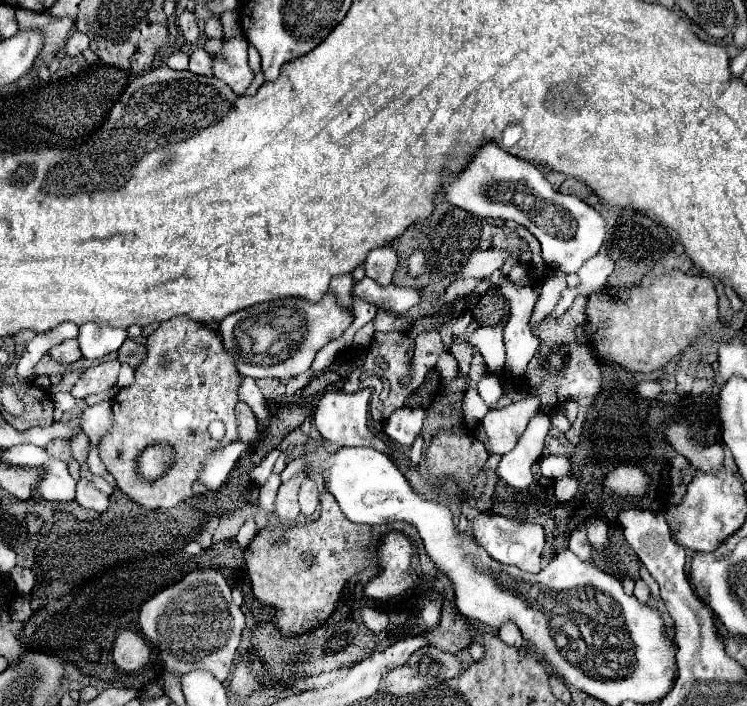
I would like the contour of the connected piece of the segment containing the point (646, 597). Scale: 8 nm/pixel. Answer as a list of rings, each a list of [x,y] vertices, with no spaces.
[[[636,581],[636,591],[634,591],[634,597],[642,603],[642,605],[650,605],[652,603],[652,597],[650,597],[650,589],[644,581]]]

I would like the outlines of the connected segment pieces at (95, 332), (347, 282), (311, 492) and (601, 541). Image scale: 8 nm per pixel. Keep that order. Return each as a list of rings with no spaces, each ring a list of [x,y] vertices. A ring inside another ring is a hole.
[[[84,323],[80,327],[80,349],[82,355],[90,361],[94,359],[102,359],[108,353],[114,353],[122,347],[126,339],[126,329],[118,329],[118,327],[100,327],[96,323]]]
[[[338,275],[338,277],[334,277],[332,283],[330,283],[330,291],[338,297],[338,303],[340,303],[342,307],[346,307],[346,309],[352,307],[352,295],[350,295],[352,285],[354,285],[352,275]]]
[[[306,477],[300,485],[300,509],[304,517],[312,517],[318,507],[318,489],[314,479]]]
[[[594,519],[586,525],[586,533],[588,533],[588,541],[590,545],[600,551],[608,547],[608,525],[602,519]]]

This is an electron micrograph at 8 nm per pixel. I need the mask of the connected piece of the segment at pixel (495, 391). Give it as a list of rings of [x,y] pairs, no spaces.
[[[484,375],[480,377],[480,381],[476,383],[476,391],[482,395],[482,399],[486,401],[486,405],[492,409],[492,405],[502,397],[504,389],[502,389],[502,383],[498,381],[498,377],[494,375]]]

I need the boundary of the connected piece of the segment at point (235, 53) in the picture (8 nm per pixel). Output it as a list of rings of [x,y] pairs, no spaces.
[[[236,35],[234,39],[224,39],[224,49],[214,59],[214,77],[222,79],[236,95],[242,95],[254,73],[248,67],[248,41],[244,35]]]

